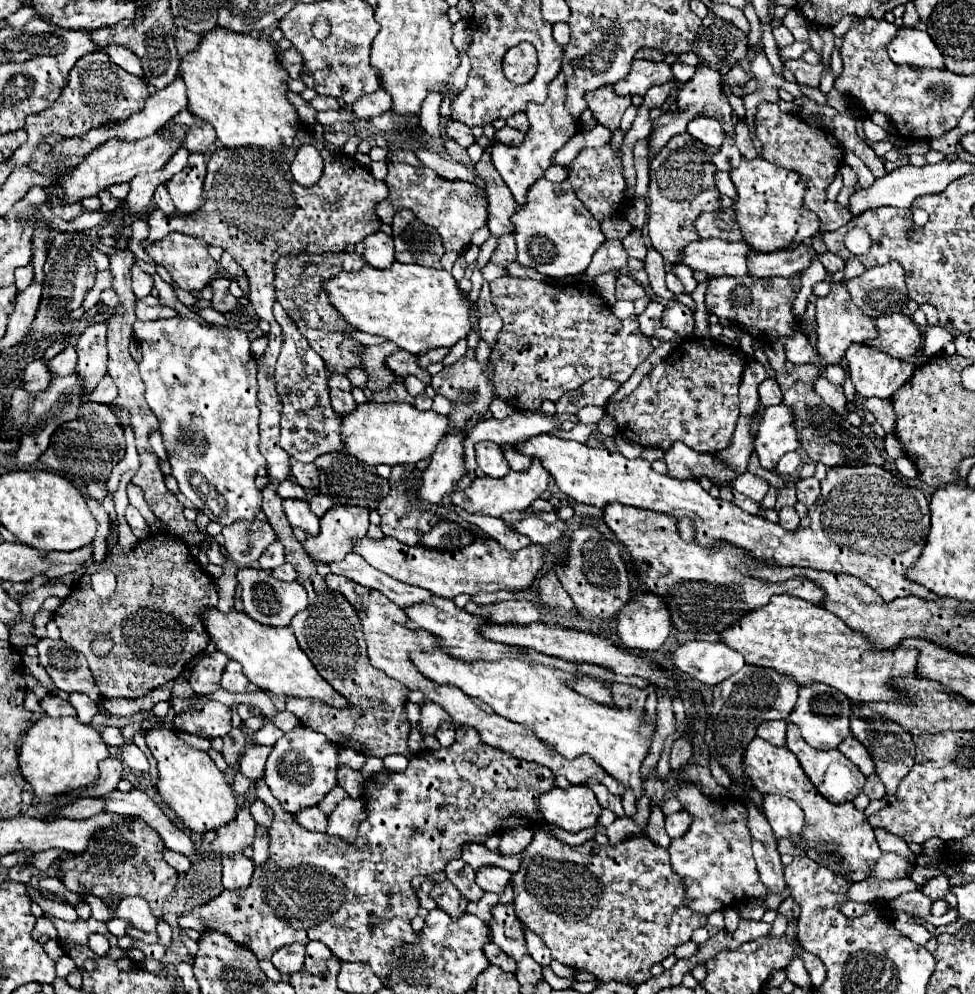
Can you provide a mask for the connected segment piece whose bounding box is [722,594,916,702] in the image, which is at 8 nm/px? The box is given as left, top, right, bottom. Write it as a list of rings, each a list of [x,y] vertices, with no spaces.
[[[790,594],[772,596],[768,606],[742,616],[736,626],[730,626],[726,632],[722,632],[722,642],[734,650],[740,650],[748,664],[774,668],[780,674],[790,674],[800,686],[812,682],[828,684],[854,702],[894,702],[896,698],[904,698],[904,694],[896,694],[896,690],[892,690],[888,682],[892,682],[892,678],[916,678],[916,650],[872,650],[872,646],[868,646],[866,634],[848,630],[848,626],[840,622],[840,618],[836,618],[836,614],[832,614],[830,610],[824,610],[822,606]]]

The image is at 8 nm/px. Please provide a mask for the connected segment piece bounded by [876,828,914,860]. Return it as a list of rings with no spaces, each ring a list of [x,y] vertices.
[[[876,828],[876,840],[878,840],[878,844],[880,844],[880,848],[882,848],[884,852],[896,852],[896,854],[908,858],[908,860],[914,858],[914,854],[910,852],[908,844],[906,844],[900,836],[890,834],[890,832],[884,830],[884,828]]]

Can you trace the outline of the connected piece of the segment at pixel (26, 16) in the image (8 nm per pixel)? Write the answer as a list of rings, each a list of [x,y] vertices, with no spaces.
[[[24,4],[16,14],[12,14],[12,16],[8,18],[8,24],[18,28],[18,26],[24,26],[26,22],[30,22],[30,20],[34,20],[34,18],[40,18],[40,14],[36,14],[36,8],[30,6],[30,4]]]

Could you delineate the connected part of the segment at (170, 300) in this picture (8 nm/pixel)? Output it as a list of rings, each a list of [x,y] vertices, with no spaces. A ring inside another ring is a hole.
[[[152,276],[152,278],[154,278],[154,288],[160,292],[160,294],[158,294],[158,298],[160,298],[162,306],[170,306],[170,308],[178,310],[178,314],[180,314],[180,316],[188,316],[188,318],[195,319],[201,324],[208,324],[198,314],[192,312],[190,308],[186,308],[182,302],[178,302],[178,298],[176,298],[176,294],[174,294],[174,290],[172,290],[172,286],[170,286],[170,284],[166,284],[160,276]]]

